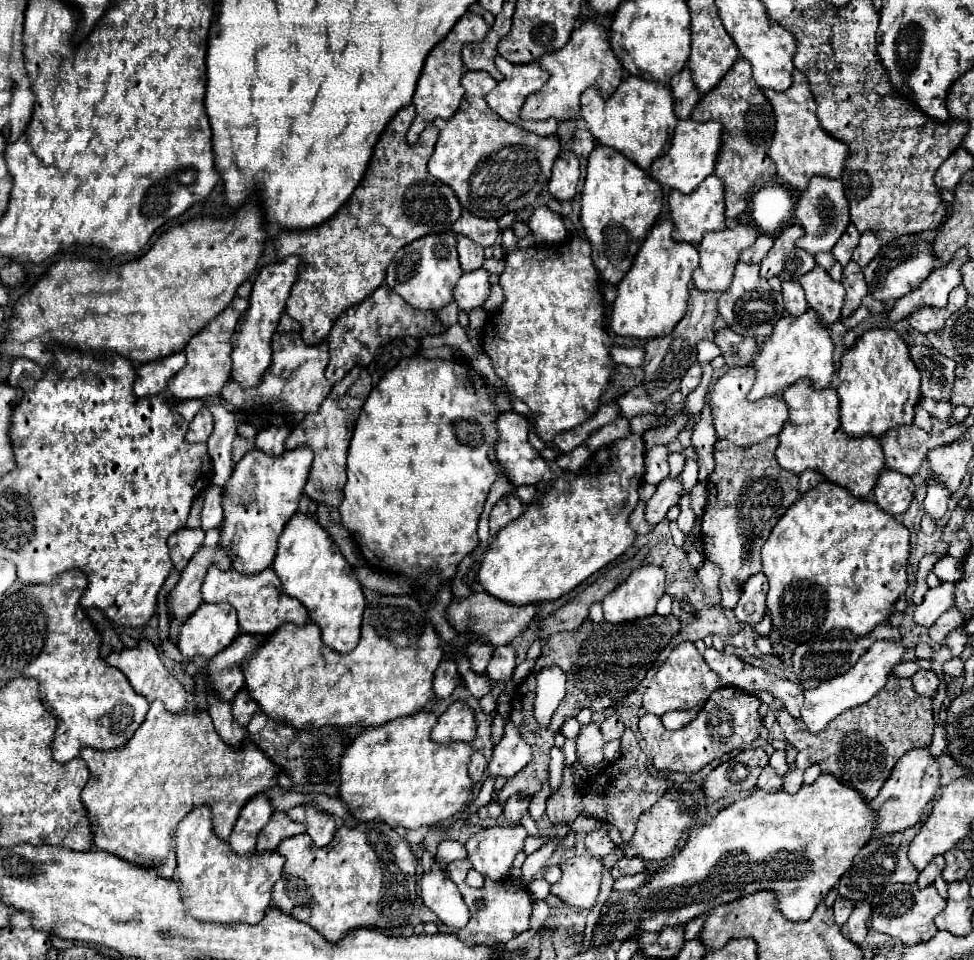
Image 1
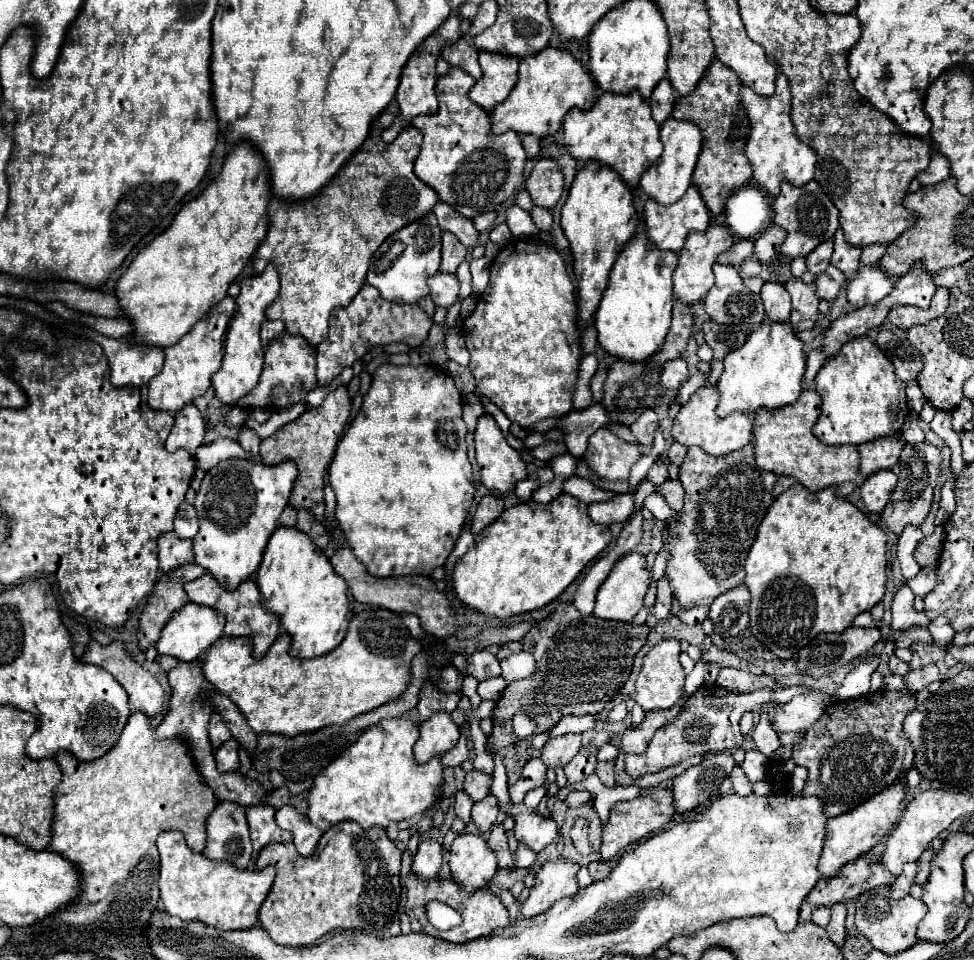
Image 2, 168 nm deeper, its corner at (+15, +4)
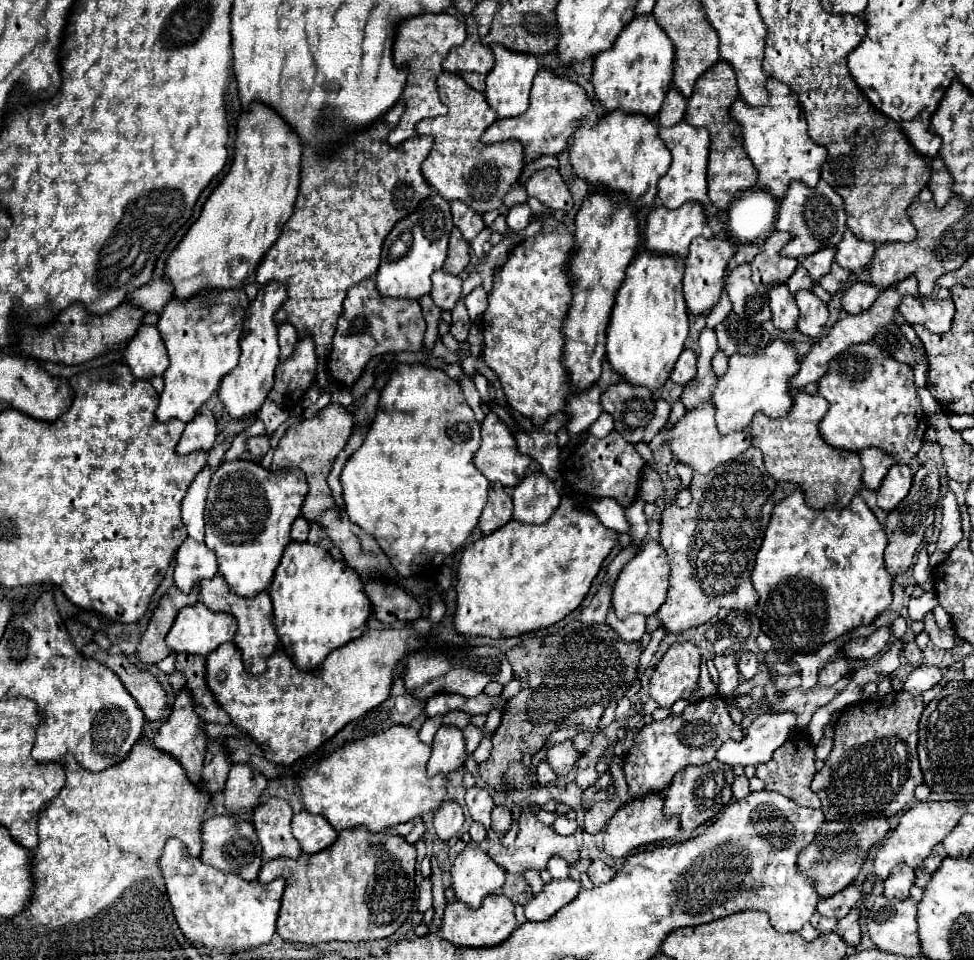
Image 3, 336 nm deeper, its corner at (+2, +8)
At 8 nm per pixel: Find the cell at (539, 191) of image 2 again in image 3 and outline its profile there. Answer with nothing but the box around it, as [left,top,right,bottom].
[527,167,573,213]

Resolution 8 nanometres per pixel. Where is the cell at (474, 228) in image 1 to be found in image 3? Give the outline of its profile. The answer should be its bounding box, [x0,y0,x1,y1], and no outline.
[451,201,485,243]

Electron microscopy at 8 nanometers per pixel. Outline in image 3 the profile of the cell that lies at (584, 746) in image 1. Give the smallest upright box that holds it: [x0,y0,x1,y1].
[547,741,581,777]

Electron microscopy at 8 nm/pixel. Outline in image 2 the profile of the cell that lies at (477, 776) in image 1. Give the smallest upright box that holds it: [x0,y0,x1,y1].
[454,791,472,825]

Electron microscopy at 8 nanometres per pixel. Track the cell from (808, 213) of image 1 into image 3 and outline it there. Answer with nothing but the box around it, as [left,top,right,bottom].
[775,179,847,259]

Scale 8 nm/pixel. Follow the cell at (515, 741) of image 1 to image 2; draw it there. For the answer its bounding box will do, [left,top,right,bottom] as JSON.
[462,769,492,803]

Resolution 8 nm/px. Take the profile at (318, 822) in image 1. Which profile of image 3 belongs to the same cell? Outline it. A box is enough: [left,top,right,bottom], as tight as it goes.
[291,811,337,853]

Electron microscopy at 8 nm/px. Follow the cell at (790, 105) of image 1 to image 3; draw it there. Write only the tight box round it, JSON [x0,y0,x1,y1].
[731,79,827,199]

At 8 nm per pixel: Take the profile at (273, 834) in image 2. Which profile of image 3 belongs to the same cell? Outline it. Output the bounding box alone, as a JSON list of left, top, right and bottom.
[253,797,301,861]

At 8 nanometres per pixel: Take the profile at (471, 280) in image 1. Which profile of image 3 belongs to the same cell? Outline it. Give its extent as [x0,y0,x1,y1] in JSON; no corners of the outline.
[431,269,463,309]

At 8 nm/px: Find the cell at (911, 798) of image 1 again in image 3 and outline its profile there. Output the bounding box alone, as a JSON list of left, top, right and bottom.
[797,817,893,897]

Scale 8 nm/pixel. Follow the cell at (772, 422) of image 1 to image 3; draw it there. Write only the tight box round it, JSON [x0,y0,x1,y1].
[669,401,751,475]

